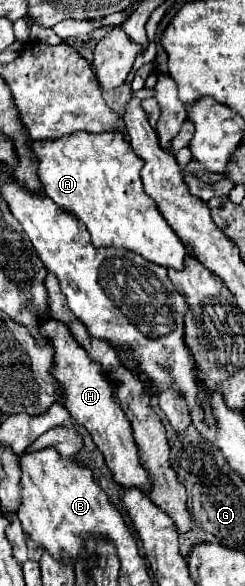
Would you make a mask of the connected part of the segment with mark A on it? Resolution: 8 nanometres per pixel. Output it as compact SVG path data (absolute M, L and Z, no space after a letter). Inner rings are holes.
M74 133L66 135L56 141L32 141L32 149L38 157L38 177L46 189L46 195L66 213L74 215L78 221L84 221L86 229L92 235L92 243L98 247L124 247L138 255L142 255L146 261L172 267L180 271L184 267L184 259L188 255L188 249L178 239L178 235L166 225L164 217L158 213L158 207L154 201L146 195L140 169L142 159L132 151L132 145L120 135L120 133Z

